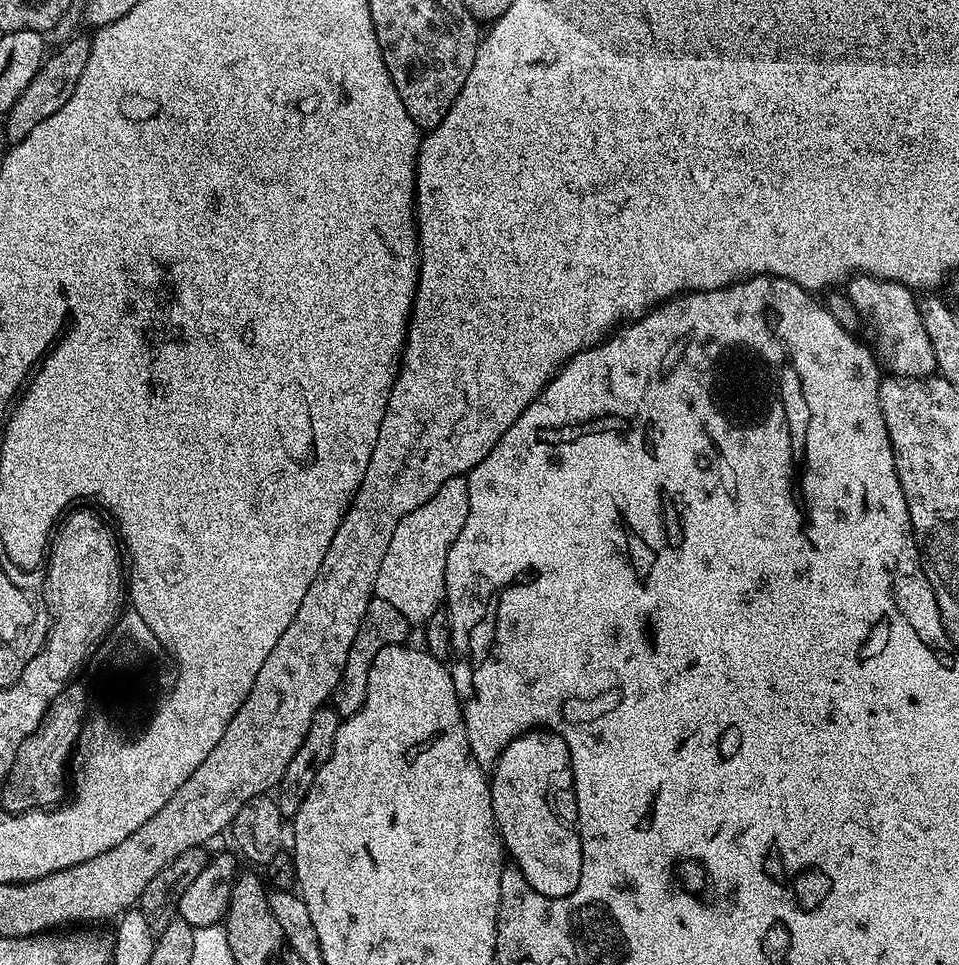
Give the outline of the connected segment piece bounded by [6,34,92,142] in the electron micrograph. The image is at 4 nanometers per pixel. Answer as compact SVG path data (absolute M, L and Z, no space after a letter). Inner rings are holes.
M77 34L61 48L64 48L61 52L56 52L53 56L51 53L45 59L38 74L34 74L30 86L26 86L22 98L18 98L18 102L14 102L12 109L6 113L7 139L9 141L23 142L27 140L30 130L34 130L34 126L38 126L38 122L50 118L50 114L62 110L62 106L66 106L66 102L70 102L70 94L74 94L74 86L78 86L78 78L82 78L82 70L86 70L92 41L87 35L84 37L83 34Z

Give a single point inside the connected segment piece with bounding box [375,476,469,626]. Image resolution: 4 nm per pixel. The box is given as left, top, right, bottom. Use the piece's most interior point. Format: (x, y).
(406, 573)

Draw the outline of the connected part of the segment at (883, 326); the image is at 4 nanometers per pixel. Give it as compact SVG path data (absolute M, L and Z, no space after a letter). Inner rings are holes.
M856 274L847 281L846 295L857 311L866 317L867 323L868 320L872 323L872 332L876 335L875 355L891 375L919 378L931 376L937 371L934 346L923 325L918 296L913 289L893 280Z

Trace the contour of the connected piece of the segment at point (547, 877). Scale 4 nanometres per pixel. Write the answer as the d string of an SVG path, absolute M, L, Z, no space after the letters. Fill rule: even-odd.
M529 730L503 745L490 772L492 809L496 831L504 841L505 853L522 878L538 894L550 900L565 899L575 892L584 874L584 842L580 835L576 788L572 777L572 759L566 742L557 732Z

